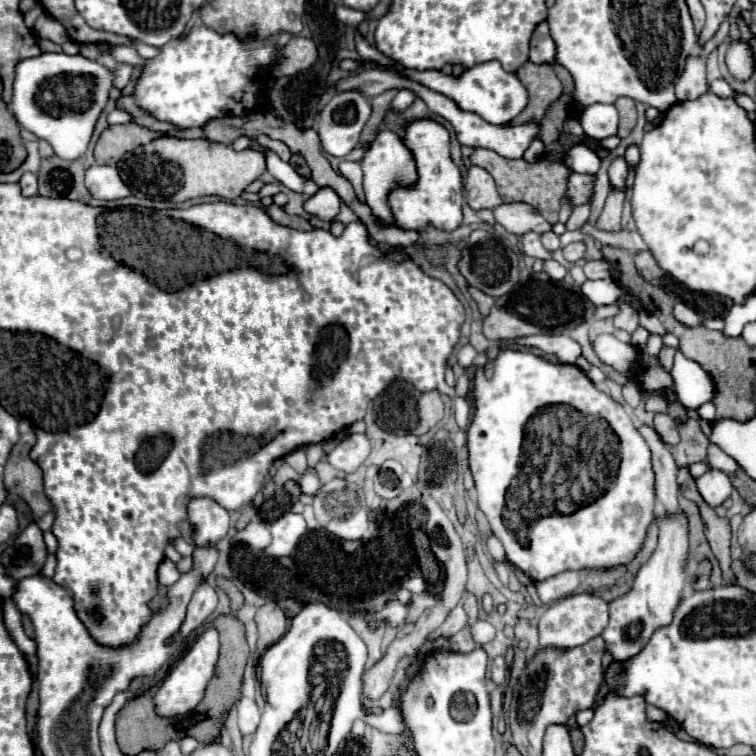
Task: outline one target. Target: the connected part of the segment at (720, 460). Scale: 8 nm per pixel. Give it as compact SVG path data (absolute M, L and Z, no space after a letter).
M710 444L710 448L708 448L708 466L718 468L718 470L726 472L728 476L732 476L738 470L738 462L734 458L730 458L726 452L722 452L716 444Z

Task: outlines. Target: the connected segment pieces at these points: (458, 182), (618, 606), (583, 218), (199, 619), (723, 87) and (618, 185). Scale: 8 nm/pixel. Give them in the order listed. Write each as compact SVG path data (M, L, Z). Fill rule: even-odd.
M412 120L404 124L406 138L402 142L412 152L416 160L418 180L408 186L392 188L388 194L388 206L392 210L394 222L402 230L424 232L428 226L440 230L454 230L462 224L462 204L464 204L464 178L460 168L450 156L450 132L436 120Z
M684 512L658 516L658 548L652 558L638 570L632 588L610 602L610 622L602 632L606 650L612 654L614 662L628 662L648 644L650 636L672 622L674 610L682 600L682 590L686 584L686 574L690 570L688 562L688 516Z
M592 200L590 202L586 202L586 204L582 204L582 206L576 206L574 210L572 210L572 230L578 230L584 222L588 222L588 218L590 218L590 206L592 206Z
M202 584L196 592L194 592L194 598L192 602L188 604L188 610L186 610L186 618L178 630L176 636L172 636L168 640L168 644L176 646L180 640L188 638L194 630L200 630L204 626L204 622L208 620L208 616L216 610L218 606L218 594L212 586L208 584Z
M722 78L710 82L710 90L712 90L716 96L720 96L720 98L732 98L732 94L734 94L732 86L730 86L726 80L722 80Z
M616 158L608 170L608 176L610 176L610 184L612 188L616 190L622 190L626 188L626 176L628 176L628 166L626 166L626 160L624 158Z

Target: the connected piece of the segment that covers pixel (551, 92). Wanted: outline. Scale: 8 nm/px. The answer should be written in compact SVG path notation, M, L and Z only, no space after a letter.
M526 62L516 72L516 76L522 80L522 84L526 84L526 88L530 92L530 104L526 106L526 110L520 116L516 116L506 126L520 126L520 124L530 124L530 122L540 124L544 120L544 114L550 108L550 104L554 104L558 100L558 94L564 92L562 84L554 74L552 64Z

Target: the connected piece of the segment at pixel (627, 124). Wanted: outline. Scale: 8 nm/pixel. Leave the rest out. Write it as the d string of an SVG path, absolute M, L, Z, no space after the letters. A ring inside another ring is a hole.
M618 98L614 106L622 114L622 138L626 138L632 132L632 128L636 126L636 106L634 106L634 100Z

